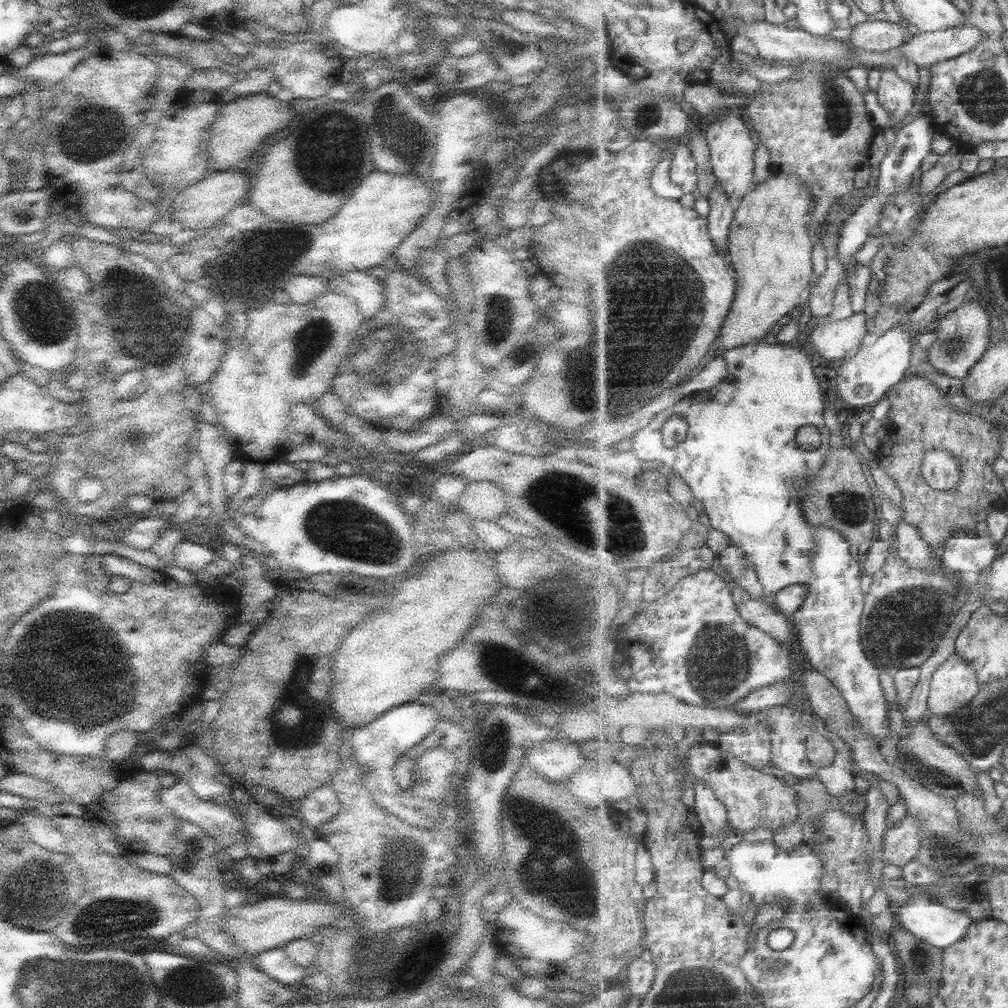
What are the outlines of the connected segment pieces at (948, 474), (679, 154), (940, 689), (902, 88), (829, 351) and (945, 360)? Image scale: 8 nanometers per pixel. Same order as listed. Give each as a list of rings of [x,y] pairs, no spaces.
[[[932,449],[926,455],[923,474],[938,491],[952,491],[959,486],[962,471],[960,459],[946,449]]]
[[[689,145],[676,147],[671,177],[678,186],[684,188],[685,194],[699,188],[698,163]]]
[[[956,653],[937,668],[931,686],[930,713],[951,718],[981,692],[981,678],[972,662]]]
[[[884,70],[877,92],[880,104],[892,114],[890,128],[898,131],[902,120],[914,111],[914,104],[916,104],[914,84],[904,80],[896,70]]]
[[[865,312],[846,320],[824,317],[812,329],[810,342],[822,357],[843,363],[863,348],[866,334],[869,325]]]
[[[978,301],[964,302],[964,308],[956,310],[954,314],[946,316],[940,320],[938,324],[938,334],[940,334],[940,342],[938,346],[942,348],[934,348],[934,365],[938,370],[946,375],[959,379],[966,379],[970,376],[973,368],[977,363],[984,359],[992,346],[992,322],[990,322],[990,314],[979,304]]]

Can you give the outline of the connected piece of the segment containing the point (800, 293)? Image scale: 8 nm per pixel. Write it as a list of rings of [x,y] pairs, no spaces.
[[[782,172],[755,186],[739,202],[728,251],[739,285],[737,299],[720,340],[714,342],[715,350],[744,347],[778,330],[778,322],[789,314],[768,314],[768,300],[770,312],[789,313],[805,301],[810,284],[816,281],[812,262],[815,240],[808,228],[815,205],[810,185],[798,173]]]

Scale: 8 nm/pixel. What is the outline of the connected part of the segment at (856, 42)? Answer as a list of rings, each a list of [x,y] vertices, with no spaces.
[[[870,21],[852,26],[848,45],[852,49],[886,52],[902,46],[909,40],[909,32],[902,23]]]

